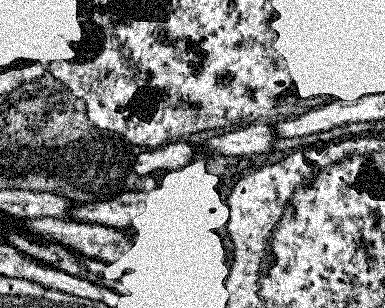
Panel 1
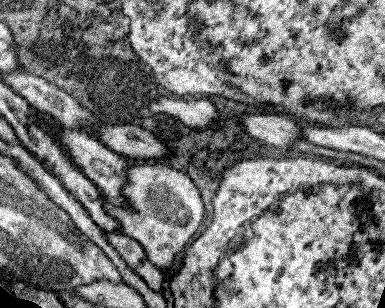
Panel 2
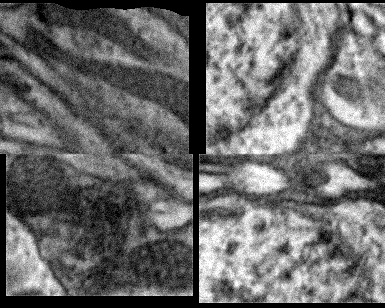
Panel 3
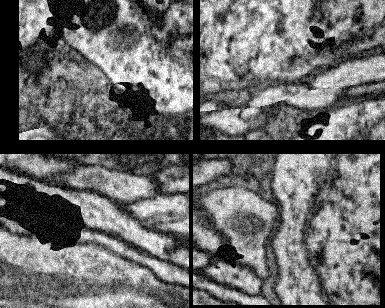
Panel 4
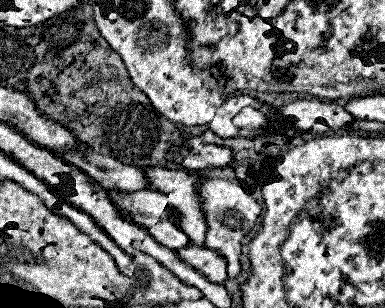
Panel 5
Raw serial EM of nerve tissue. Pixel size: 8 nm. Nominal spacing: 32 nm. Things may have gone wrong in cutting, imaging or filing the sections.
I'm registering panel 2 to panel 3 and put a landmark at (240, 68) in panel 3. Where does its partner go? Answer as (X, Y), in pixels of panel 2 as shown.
(282, 252)

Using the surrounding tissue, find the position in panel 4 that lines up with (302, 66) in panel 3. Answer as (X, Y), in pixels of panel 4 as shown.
(292, 230)

